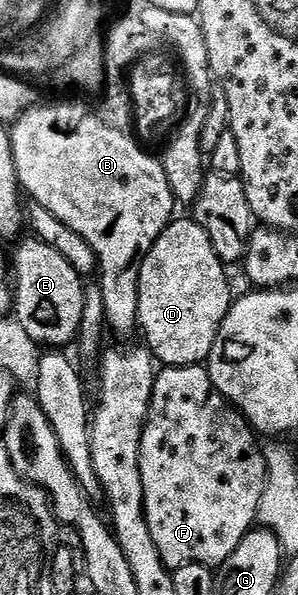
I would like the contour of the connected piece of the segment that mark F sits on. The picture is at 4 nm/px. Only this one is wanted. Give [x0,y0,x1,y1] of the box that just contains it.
[139,366,265,569]

